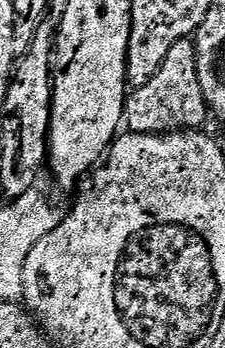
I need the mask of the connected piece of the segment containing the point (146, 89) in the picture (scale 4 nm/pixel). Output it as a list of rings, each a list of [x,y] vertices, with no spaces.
[[[194,40],[178,41],[170,48],[165,63],[149,79],[128,96],[125,106],[125,125],[132,133],[178,133],[199,131],[209,118],[209,110],[203,97],[198,63],[195,60]]]

